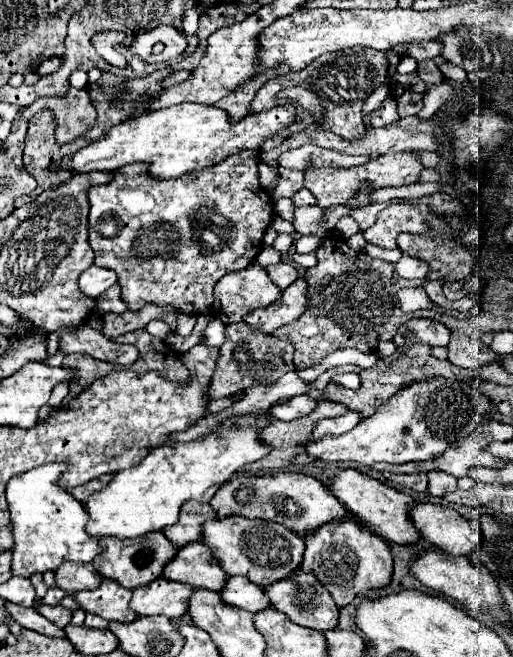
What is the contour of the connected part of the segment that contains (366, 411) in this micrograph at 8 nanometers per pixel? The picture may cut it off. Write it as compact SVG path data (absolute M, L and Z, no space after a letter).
M416 343L416 345L404 345L398 347L390 357L378 359L374 367L364 369L358 373L360 375L360 387L358 389L346 389L338 383L328 383L328 387L324 389L322 397L318 397L318 401L328 399L334 403L342 403L346 405L346 409L350 411L358 411L360 413L360 421L364 421L364 417L370 417L380 405L384 405L384 401L388 401L390 397L394 397L394 393L398 393L400 389L404 389L402 385L410 385L412 381L426 381L432 377L444 377L444 379L466 379L472 375L472 369L462 369L462 367L454 367L450 361L440 361L436 357L430 355L430 347Z

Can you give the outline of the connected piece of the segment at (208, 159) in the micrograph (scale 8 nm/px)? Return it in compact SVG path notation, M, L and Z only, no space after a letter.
M180 103L168 109L160 109L156 113L148 113L136 119L128 119L116 127L110 129L110 133L102 139L98 139L96 143L90 143L86 147L82 147L80 151L76 151L74 155L66 155L60 161L52 163L54 171L72 171L72 173L90 173L90 171L116 171L118 167L124 167L128 163L146 163L146 171L150 177L154 179L172 179L172 177L180 177L186 171L196 171L196 169L206 169L212 165L218 165L220 161L224 161L226 157L240 153L244 149L260 149L262 141L272 137L276 131L282 131L284 127L288 127L296 117L296 111L290 103L274 107L270 111L262 111L256 115L246 115L240 123L230 123L228 121L228 113L214 107L214 105L198 105L198 103Z

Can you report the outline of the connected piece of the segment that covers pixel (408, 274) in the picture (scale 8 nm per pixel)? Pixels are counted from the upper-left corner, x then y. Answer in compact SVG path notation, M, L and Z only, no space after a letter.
M402 255L400 261L394 265L396 275L402 279L424 279L428 273L428 265L420 259L412 259L408 255Z

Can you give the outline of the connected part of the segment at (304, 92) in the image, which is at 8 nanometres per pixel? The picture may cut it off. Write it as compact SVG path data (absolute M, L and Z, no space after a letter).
M300 86L288 87L282 90L277 96L294 100L310 114L314 115L317 118L318 123L323 122L325 119L324 109L321 106L320 98L313 91Z

